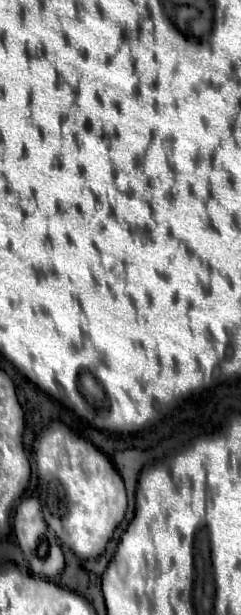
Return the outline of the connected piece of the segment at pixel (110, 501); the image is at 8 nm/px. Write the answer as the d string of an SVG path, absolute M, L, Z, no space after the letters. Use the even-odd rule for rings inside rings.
M52 423L34 441L34 463L38 469L38 489L46 523L56 531L58 539L68 545L80 559L98 559L126 513L126 489L122 477L102 451L98 451L82 437L74 435L62 423Z

